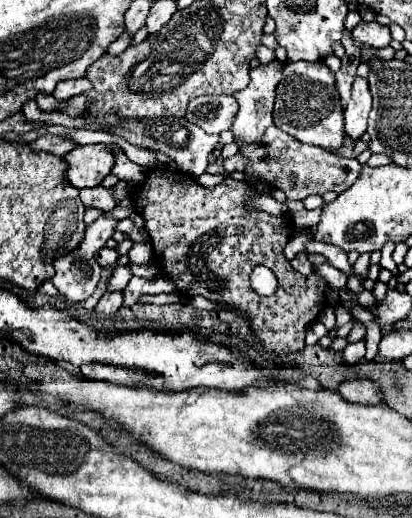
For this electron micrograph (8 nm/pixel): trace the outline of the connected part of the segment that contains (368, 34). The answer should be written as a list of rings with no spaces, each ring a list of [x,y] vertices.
[[[361,21],[355,29],[353,29],[353,39],[367,43],[371,47],[387,47],[391,43],[391,31],[385,25],[379,25],[377,21],[365,23]]]

